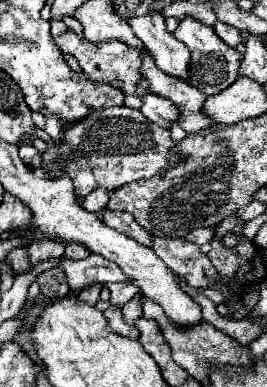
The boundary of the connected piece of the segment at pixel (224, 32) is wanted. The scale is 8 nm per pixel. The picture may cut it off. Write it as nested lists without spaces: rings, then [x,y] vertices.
[[[216,21],[216,23],[214,23],[214,31],[216,31],[216,35],[218,35],[224,43],[228,43],[230,47],[236,47],[236,45],[240,43],[240,31],[238,31],[236,27],[232,27],[232,25],[226,25],[226,23],[222,23],[222,21]]]

